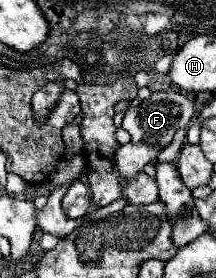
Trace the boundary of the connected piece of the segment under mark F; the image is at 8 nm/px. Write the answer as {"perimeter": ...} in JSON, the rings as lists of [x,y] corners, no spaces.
{"perimeter":[[[156,91],[148,99],[144,99],[138,107],[130,107],[124,115],[122,127],[130,133],[132,143],[156,143],[160,149],[166,149],[180,127],[188,127],[194,117],[194,103],[174,91]]]}

